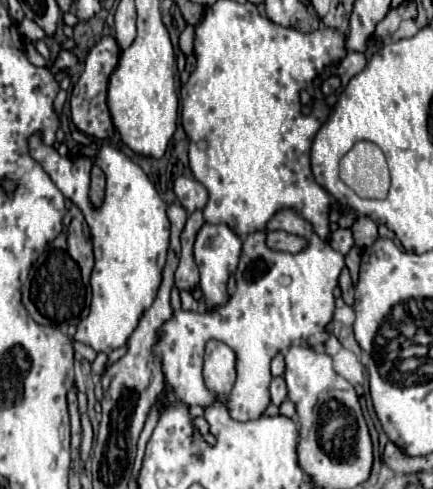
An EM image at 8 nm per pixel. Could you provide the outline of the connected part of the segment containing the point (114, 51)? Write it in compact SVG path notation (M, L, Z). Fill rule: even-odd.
M101 38L95 44L95 48L89 52L89 56L85 60L85 70L81 72L77 84L73 86L73 92L71 92L71 120L73 120L73 124L87 136L93 136L99 140L109 138L115 130L113 122L111 122L109 108L107 108L107 84L109 84L111 72L117 66L119 54L121 54L121 50L113 38Z

